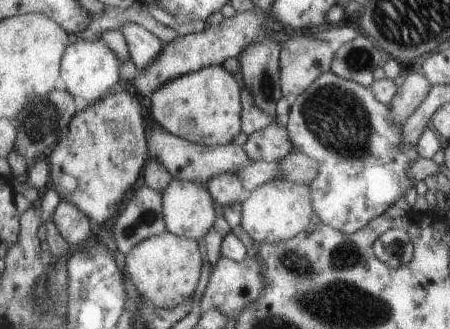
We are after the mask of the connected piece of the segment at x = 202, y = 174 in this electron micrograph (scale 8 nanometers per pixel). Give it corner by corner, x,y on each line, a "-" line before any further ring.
158,123
153,126
152,132
149,134
149,149
151,159
158,159
161,163
164,163
164,166
167,166
167,169
176,179
200,184
202,182
210,184
213,178
220,175
238,175
243,167
254,162
244,145
233,143
217,147
199,145
171,133

